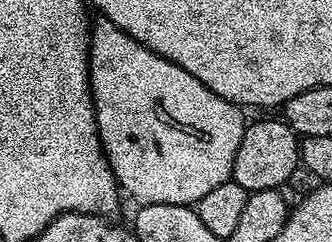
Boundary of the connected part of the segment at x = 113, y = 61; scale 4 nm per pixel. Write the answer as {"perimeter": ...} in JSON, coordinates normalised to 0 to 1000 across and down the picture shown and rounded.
{"perimeter":[[[298,79],[280,103],[271,136],[271,384],[283,409],[295,566],[319,628],[331,698],[343,711],[343,740],[352,744],[358,781],[377,806],[383,793],[398,822],[416,826],[419,847],[554,843],[584,851],[593,847],[602,818],[614,818],[614,802],[627,802],[627,785],[642,785],[645,773],[663,769],[663,752],[696,740],[699,669],[711,653],[711,620],[723,620],[723,570],[735,570],[735,537],[747,508],[744,483],[729,483],[732,450],[693,413],[663,405],[663,388],[627,372],[627,355],[614,355],[614,339],[602,339],[602,322],[578,322],[578,306],[566,306],[566,289],[476,231],[386,140],[373,140],[373,124],[361,124],[337,91],[310,79]]]}

